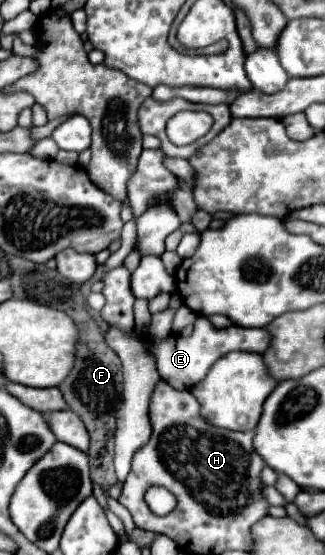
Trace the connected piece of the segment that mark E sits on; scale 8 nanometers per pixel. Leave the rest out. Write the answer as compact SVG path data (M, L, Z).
M198 316L194 330L190 336L180 336L180 334L170 334L166 340L150 340L148 350L156 356L156 366L164 382L168 382L176 390L190 390L194 384L198 384L212 364L226 356L228 352L234 350L246 350L246 352L258 352L264 354L264 350L270 346L270 332L262 328L238 328L238 326L228 326L228 328L216 328L212 326L204 316Z

